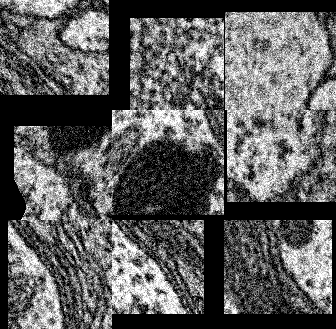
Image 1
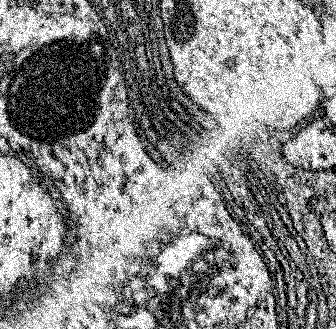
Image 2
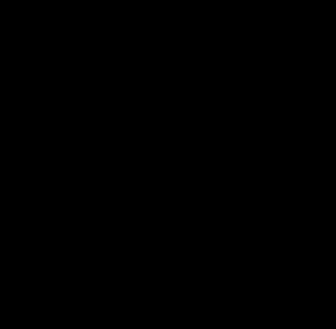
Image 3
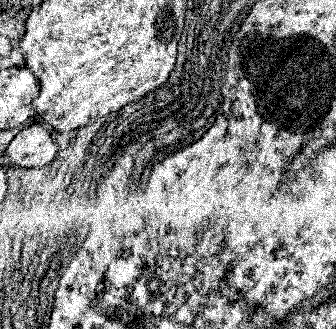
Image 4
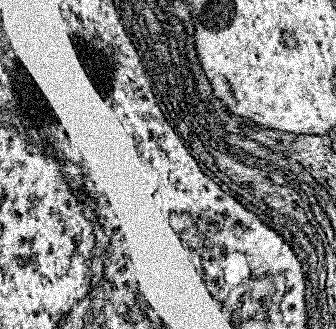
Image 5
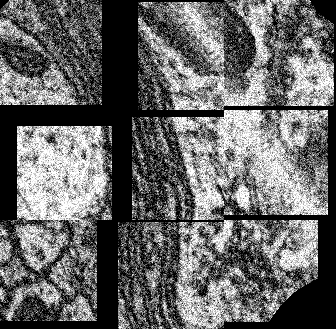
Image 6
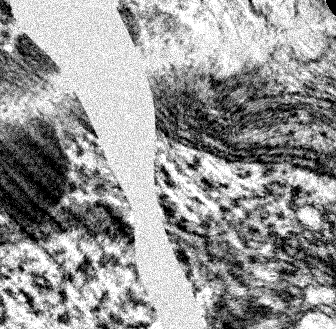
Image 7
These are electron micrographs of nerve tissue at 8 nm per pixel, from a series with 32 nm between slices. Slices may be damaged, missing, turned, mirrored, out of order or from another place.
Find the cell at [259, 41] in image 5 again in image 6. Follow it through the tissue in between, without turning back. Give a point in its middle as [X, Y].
[34, 144]

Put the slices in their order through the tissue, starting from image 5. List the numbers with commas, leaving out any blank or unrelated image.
5, 7, 1, 4, 2, 6

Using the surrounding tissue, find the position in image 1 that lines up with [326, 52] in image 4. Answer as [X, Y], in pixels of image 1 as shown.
[135, 158]

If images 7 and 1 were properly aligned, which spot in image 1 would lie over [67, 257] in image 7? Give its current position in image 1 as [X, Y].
[55, 191]

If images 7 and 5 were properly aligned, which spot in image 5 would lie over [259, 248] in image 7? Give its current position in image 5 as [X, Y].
[119, 275]

